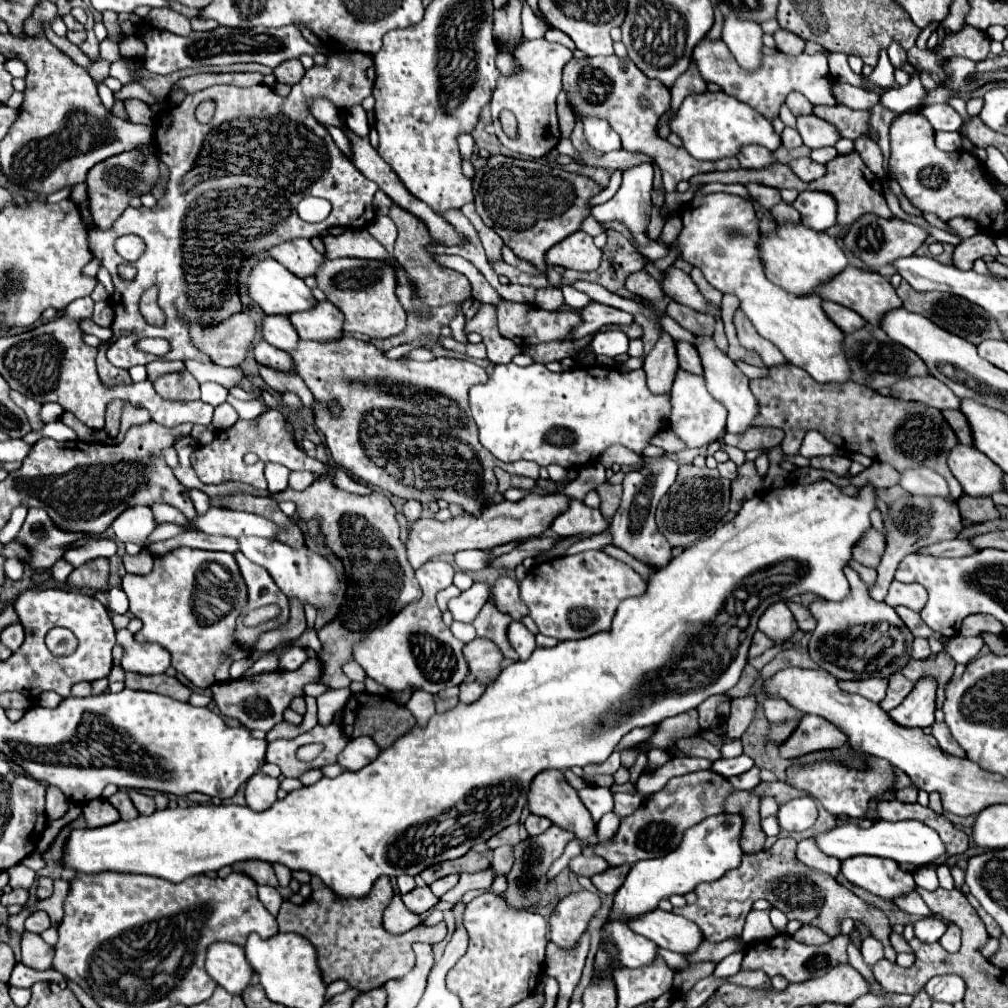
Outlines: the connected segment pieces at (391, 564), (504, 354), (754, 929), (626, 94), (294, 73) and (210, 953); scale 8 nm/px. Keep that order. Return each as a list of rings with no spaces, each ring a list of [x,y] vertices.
[[[327,475],[315,479],[313,485],[297,493],[293,489],[271,493],[271,499],[297,503],[301,517],[321,517],[321,529],[327,547],[343,559],[347,577],[347,601],[343,605],[341,617],[319,631],[319,641],[323,643],[323,677],[321,683],[329,687],[349,687],[351,681],[345,679],[341,667],[353,659],[353,645],[365,639],[375,627],[387,625],[407,603],[419,599],[421,591],[415,583],[415,569],[407,559],[407,549],[399,539],[399,525],[395,521],[395,507],[381,493],[355,495],[349,491],[339,491],[333,487]]]
[[[483,305],[483,343],[487,347],[487,357],[493,363],[509,363],[513,355],[521,353],[521,347],[511,343],[511,339],[499,335],[493,305]]]
[[[771,907],[765,911],[751,911],[747,915],[747,921],[745,921],[745,927],[741,933],[741,939],[747,945],[753,945],[753,943],[759,943],[763,939],[771,939],[777,935],[777,931],[773,929],[773,925],[769,921],[769,913],[771,913]]]
[[[617,55],[571,59],[563,69],[563,89],[577,117],[583,119],[587,115],[595,115],[597,119],[607,121],[611,129],[621,137],[625,151],[647,153],[653,157],[661,165],[667,193],[675,193],[679,181],[687,181],[697,173],[727,171],[739,167],[735,157],[707,163],[691,157],[683,147],[673,147],[671,143],[659,139],[657,121],[669,109],[671,93],[667,87],[663,87],[663,83],[645,77],[635,67],[635,63],[631,63],[631,59],[619,59]]]
[[[291,59],[291,61],[285,61],[281,63],[279,67],[275,67],[275,77],[277,77],[277,83],[285,83],[285,85],[297,85],[305,75],[305,69],[301,65],[301,61],[297,59]]]
[[[213,943],[207,949],[207,973],[229,993],[241,995],[251,985],[251,965],[243,955],[243,947],[233,943]]]

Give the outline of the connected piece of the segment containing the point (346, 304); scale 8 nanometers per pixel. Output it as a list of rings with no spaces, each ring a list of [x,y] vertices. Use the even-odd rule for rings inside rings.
[[[389,251],[389,259],[325,259],[317,273],[317,285],[327,299],[345,313],[345,331],[365,333],[371,339],[391,337],[403,331],[407,313],[397,297],[397,263]]]

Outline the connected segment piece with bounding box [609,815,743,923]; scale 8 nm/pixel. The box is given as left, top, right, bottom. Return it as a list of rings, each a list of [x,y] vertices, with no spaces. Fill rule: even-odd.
[[[739,815],[707,817],[705,821],[687,829],[683,835],[683,843],[669,855],[635,863],[621,889],[615,893],[609,919],[623,919],[623,923],[627,923],[629,919],[647,915],[653,911],[653,907],[659,905],[661,899],[669,899],[671,895],[685,895],[693,891],[699,883],[715,881],[727,869],[737,867],[743,855],[739,845],[741,827],[743,827],[743,819]]]

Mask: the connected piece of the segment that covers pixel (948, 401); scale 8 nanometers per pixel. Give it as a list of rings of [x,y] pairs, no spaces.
[[[911,377],[891,385],[891,395],[905,401],[919,401],[937,409],[959,409],[961,399],[955,397],[945,383],[935,377]]]

